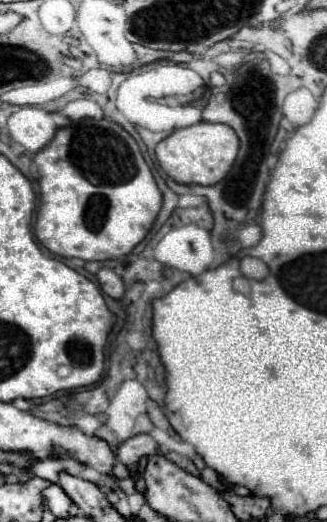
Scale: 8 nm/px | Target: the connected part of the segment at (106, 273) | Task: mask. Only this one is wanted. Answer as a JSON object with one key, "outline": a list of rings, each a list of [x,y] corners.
{"outline":[[[103,267],[103,269],[97,273],[97,279],[99,279],[99,283],[101,283],[101,289],[103,289],[109,297],[113,297],[113,299],[121,299],[121,297],[123,297],[123,293],[125,293],[125,283],[123,283],[123,279],[121,279],[113,269]]]}

